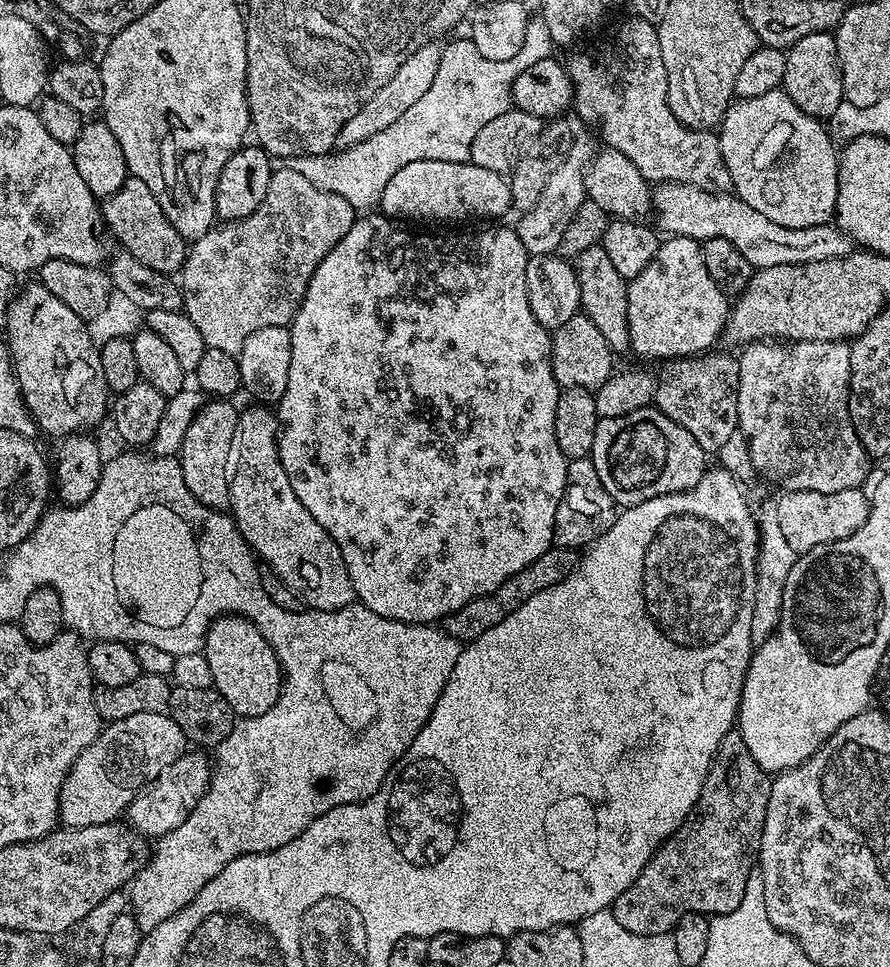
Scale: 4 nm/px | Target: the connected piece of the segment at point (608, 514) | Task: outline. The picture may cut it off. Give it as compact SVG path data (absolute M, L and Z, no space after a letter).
M591 458L570 460L566 470L566 486L562 494L562 502L558 502L558 514L554 514L555 547L587 549L606 530L612 528L612 523L618 515L618 505L610 498L606 486L602 486L602 478L598 478L598 470L594 470Z

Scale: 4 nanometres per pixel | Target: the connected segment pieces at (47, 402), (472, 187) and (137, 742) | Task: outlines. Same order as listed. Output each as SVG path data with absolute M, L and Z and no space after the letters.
M33 282L19 289L8 306L8 353L12 355L12 369L16 371L16 381L20 383L20 393L28 413L36 421L36 427L48 436L63 438L92 430L100 419L110 412L110 393L106 378L102 374L102 362L97 341L92 341L88 333L89 325L74 310L69 310L59 298L54 298L50 290L39 282Z
M419 160L418 162L406 162L406 166L402 166L402 170L398 170L398 174L394 174L394 178L390 178L390 182L386 182L386 190L382 190L382 198L378 205L379 211L389 218L395 218L400 222L408 222L404 220L437 220L440 224L452 224L448 226L456 226L459 220L488 220L484 222L492 222L495 216L504 216L510 212L512 208L512 186L511 183L501 173L494 170L485 170L483 166L471 162L438 162L437 160Z
M164 712L133 714L121 721L105 723L98 738L94 738L94 742L90 742L90 746L78 754L68 777L62 782L59 823L66 828L81 828L119 821L127 813L132 799L144 789L144 785L158 778L163 768L173 764L185 751L186 741L178 722L174 722Z

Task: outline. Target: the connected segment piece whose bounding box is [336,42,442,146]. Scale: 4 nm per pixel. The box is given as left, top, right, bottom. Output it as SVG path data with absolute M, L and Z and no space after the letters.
M436 42L424 44L418 50L414 50L414 54L410 54L406 62L402 62L402 66L394 70L394 78L390 78L386 86L382 86L375 92L352 115L350 122L346 122L346 126L342 126L342 130L336 135L336 144L351 146L363 140L369 140L371 136L378 134L378 130L386 130L386 126L398 122L398 118L402 118L402 114L406 114L406 110L410 110L410 106L414 106L414 102L418 102L418 98L422 98L426 90L430 90L430 82L434 82L434 74L438 74L441 51L441 45Z

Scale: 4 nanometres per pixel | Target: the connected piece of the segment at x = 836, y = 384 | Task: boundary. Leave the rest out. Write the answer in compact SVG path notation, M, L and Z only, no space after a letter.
M842 340L757 342L739 353L738 429L749 444L757 477L777 484L784 492L810 490L834 494L834 490L860 488L868 476L870 457L852 425L848 409L850 347Z

